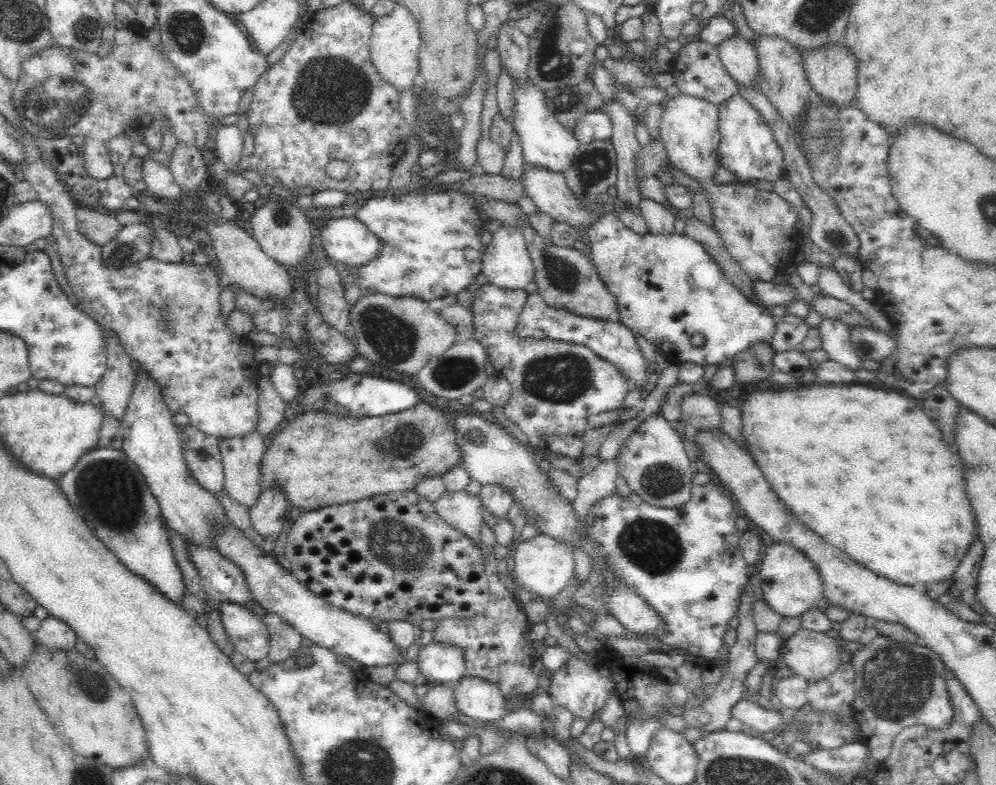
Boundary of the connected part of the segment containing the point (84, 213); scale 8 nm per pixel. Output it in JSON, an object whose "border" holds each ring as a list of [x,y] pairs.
{"border":[[[84,207],[76,208],[77,227],[95,245],[104,246],[116,238],[121,229],[115,213],[102,214]]]}

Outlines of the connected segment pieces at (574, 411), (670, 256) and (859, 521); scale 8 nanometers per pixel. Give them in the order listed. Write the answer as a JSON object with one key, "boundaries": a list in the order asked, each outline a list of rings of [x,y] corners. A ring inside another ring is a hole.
{"boundaries":[[[[488,282],[480,286],[473,295],[474,302],[470,309],[474,316],[472,339],[484,347],[490,363],[496,369],[495,374],[506,378],[512,387],[510,400],[503,406],[506,418],[520,427],[530,445],[558,456],[580,458],[583,454],[584,436],[590,430],[588,417],[622,407],[626,394],[635,389],[632,383],[624,379],[618,368],[600,359],[587,346],[548,338],[539,342],[532,337],[518,337],[518,322],[529,295],[526,290],[502,289]]],[[[608,212],[602,215],[593,225],[586,228],[586,234],[589,238],[589,256],[592,266],[596,269],[596,273],[605,288],[613,294],[617,301],[617,320],[630,328],[636,336],[644,337],[648,342],[652,343],[658,350],[662,351],[669,360],[675,361],[678,364],[694,363],[706,367],[708,365],[721,366],[725,363],[731,363],[737,355],[746,352],[751,344],[760,342],[770,342],[775,334],[775,317],[771,311],[761,308],[756,304],[751,304],[742,293],[740,293],[734,285],[725,277],[718,263],[706,252],[706,249],[698,241],[684,235],[676,233],[669,235],[654,235],[650,232],[645,235],[638,235],[632,232],[632,229],[626,228],[626,225],[620,220],[620,217],[615,212]],[[696,334],[704,337],[702,345],[693,345],[691,337]]],[[[816,382],[796,388],[796,390],[780,390],[775,392],[756,390],[746,396],[741,406],[742,435],[746,439],[749,452],[770,483],[772,490],[781,502],[793,512],[810,530],[816,532],[832,546],[845,552],[853,561],[868,568],[877,576],[894,581],[901,585],[921,587],[928,583],[943,583],[952,579],[960,563],[967,555],[971,542],[978,537],[977,522],[970,504],[966,481],[963,475],[963,462],[956,449],[944,441],[935,420],[928,418],[921,399],[902,396],[888,388],[870,388],[859,382],[846,385],[818,385]]]]}

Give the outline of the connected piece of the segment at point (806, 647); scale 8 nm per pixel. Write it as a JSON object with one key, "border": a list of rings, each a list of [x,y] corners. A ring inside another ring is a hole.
{"border":[[[800,628],[783,642],[781,654],[794,675],[817,681],[830,676],[842,663],[840,645],[825,632]]]}

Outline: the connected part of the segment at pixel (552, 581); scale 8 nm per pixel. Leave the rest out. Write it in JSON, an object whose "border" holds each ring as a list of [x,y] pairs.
{"border":[[[536,535],[528,540],[519,540],[514,553],[514,572],[523,588],[534,593],[545,602],[552,600],[556,594],[563,592],[575,578],[575,562],[572,546],[564,544],[546,535]]]}

